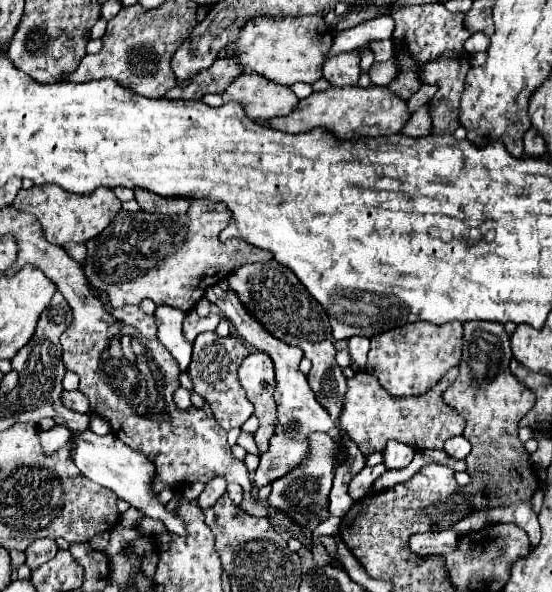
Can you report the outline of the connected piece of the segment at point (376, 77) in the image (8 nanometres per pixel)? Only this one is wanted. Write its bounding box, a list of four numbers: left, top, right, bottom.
[369,58,397,86]

